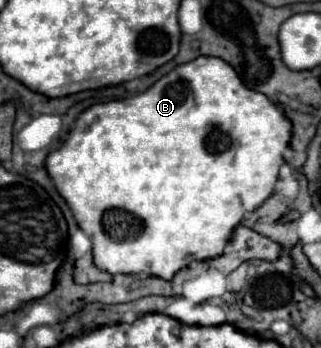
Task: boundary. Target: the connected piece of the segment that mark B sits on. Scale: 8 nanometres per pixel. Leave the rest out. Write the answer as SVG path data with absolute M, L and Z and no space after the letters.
M199 56L187 64L181 64L175 70L171 70L167 76L157 80L147 92L141 92L133 98L115 100L115 102L107 102L107 104L95 104L95 106L87 108L77 118L67 140L47 156L45 168L47 168L49 176L53 178L59 194L67 200L81 230L91 238L93 258L95 258L95 266L99 270L105 270L111 274L141 274L143 272L147 276L171 280L181 268L189 266L191 262L205 262L205 260L221 256L225 244L229 242L229 236L241 224L245 214L257 210L273 194L275 184L279 180L279 168L285 164L283 152L289 148L291 134L293 134L291 120L265 94L249 90L241 82L241 78L237 76L237 72L231 64L227 64L225 60L215 58L215 56Z

